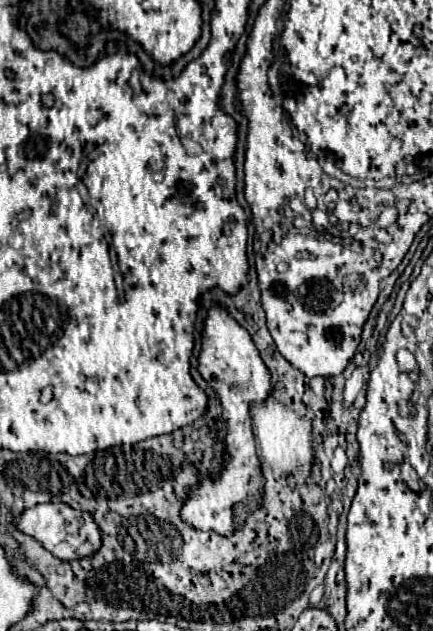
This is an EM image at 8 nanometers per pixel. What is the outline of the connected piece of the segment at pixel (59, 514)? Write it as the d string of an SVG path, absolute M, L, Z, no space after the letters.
M43 503L35 505L33 509L23 511L23 515L17 521L17 527L35 537L47 551L51 551L55 557L63 561L73 561L81 559L87 555L93 555L101 547L101 529L95 523L93 515L89 511L73 509L67 503Z

